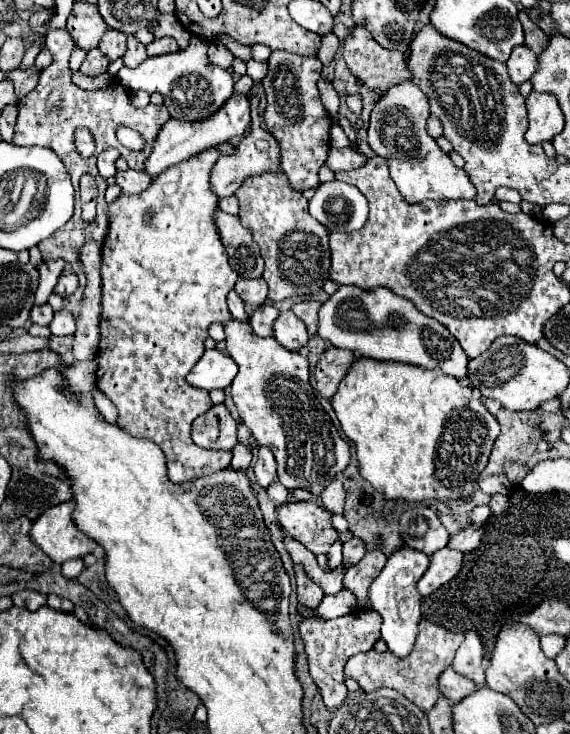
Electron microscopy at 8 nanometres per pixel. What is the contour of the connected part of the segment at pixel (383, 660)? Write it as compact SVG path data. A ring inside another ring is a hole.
M422 618L420 620L420 632L416 636L416 644L406 658L392 656L392 652L388 652L388 650L386 652L368 650L364 654L352 656L346 662L344 674L348 678L354 678L364 692L372 692L372 690L378 690L382 686L396 688L400 694L404 694L408 700L412 700L420 710L428 712L440 696L440 690L438 690L440 672L452 664L454 654L456 654L458 646L462 644L462 640L464 640L464 632L450 632L450 630Z

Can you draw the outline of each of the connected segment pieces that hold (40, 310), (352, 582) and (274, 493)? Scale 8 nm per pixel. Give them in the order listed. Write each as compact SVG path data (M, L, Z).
M48 302L42 304L42 306L34 306L32 312L30 312L30 320L34 324L40 324L40 326L48 326L52 322L52 318L54 318L54 310Z
M372 550L372 552L366 552L366 556L358 562L358 564L352 564L344 576L344 588L352 590L358 598L358 604L362 608L370 608L368 604L368 586L372 584L372 580L380 574L380 570L384 568L386 564L386 556L380 552L380 550Z
M274 480L274 482L272 482L272 488L268 488L268 494L270 494L272 500L276 502L276 506L280 506L284 500L288 500L290 490L286 490L286 488L280 484L280 480Z

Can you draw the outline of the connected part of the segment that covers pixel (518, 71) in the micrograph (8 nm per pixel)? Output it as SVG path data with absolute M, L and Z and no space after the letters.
M520 44L520 46L516 46L512 50L506 66L508 66L508 74L510 74L512 82L514 84L522 84L536 72L538 58L536 58L536 54L528 46Z

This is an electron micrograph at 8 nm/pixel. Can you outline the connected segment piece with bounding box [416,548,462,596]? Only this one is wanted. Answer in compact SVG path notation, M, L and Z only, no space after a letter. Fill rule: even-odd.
M440 548L430 556L428 572L418 580L418 592L422 596L428 596L436 592L442 584L450 582L462 568L462 552L452 548Z

